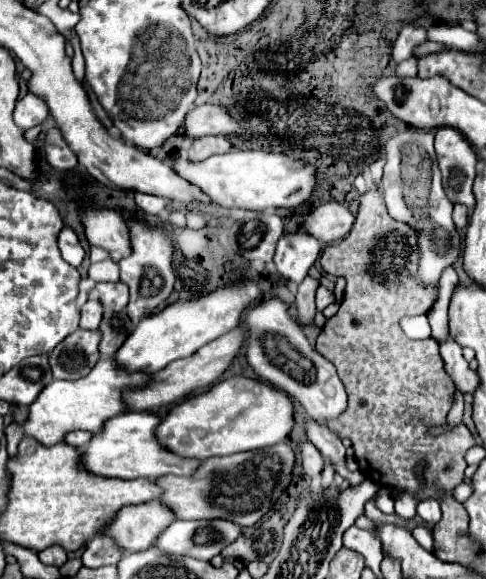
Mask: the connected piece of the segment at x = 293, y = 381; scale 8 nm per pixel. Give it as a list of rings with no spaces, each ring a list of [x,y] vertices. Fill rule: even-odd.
[[[264,299],[254,309],[246,311],[246,355],[250,367],[260,379],[286,391],[290,397],[300,401],[306,413],[318,423],[326,425],[330,419],[338,419],[346,411],[348,395],[344,385],[330,361],[326,361],[306,341],[300,325],[288,315],[288,305],[282,299]]]

